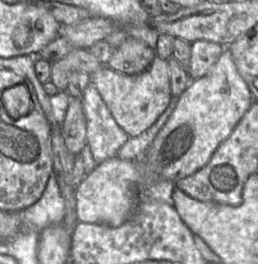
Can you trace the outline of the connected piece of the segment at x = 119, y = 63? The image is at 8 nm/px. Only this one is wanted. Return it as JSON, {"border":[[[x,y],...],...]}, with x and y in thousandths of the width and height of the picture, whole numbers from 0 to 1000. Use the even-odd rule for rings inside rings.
{"border":[[[496,140],[446,186],[411,246],[473,280],[531,284],[581,254],[605,208],[605,189],[570,163]]]}

